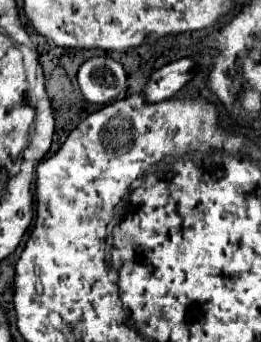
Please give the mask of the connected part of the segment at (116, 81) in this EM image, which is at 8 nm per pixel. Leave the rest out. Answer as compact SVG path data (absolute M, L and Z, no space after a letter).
M90 57L78 69L82 97L90 103L110 103L126 93L126 71L112 57Z

